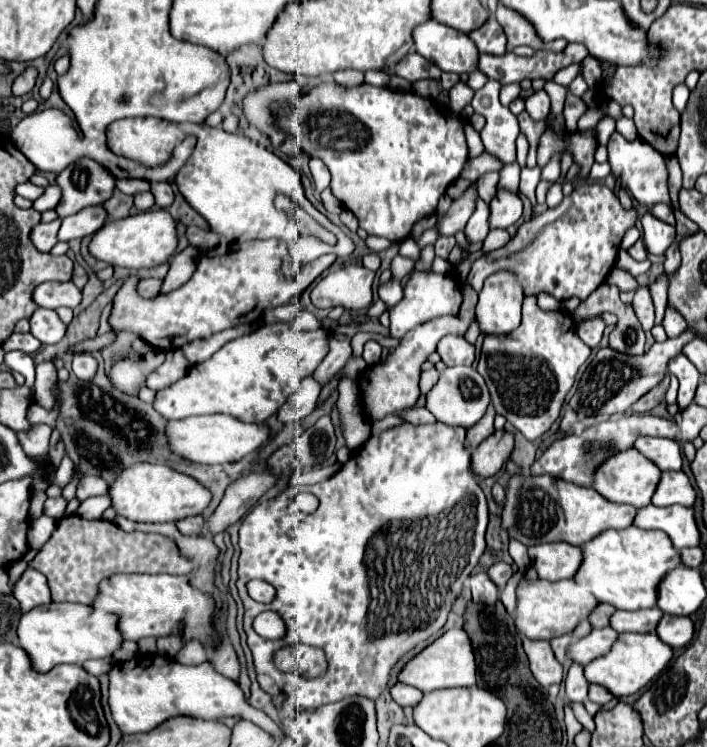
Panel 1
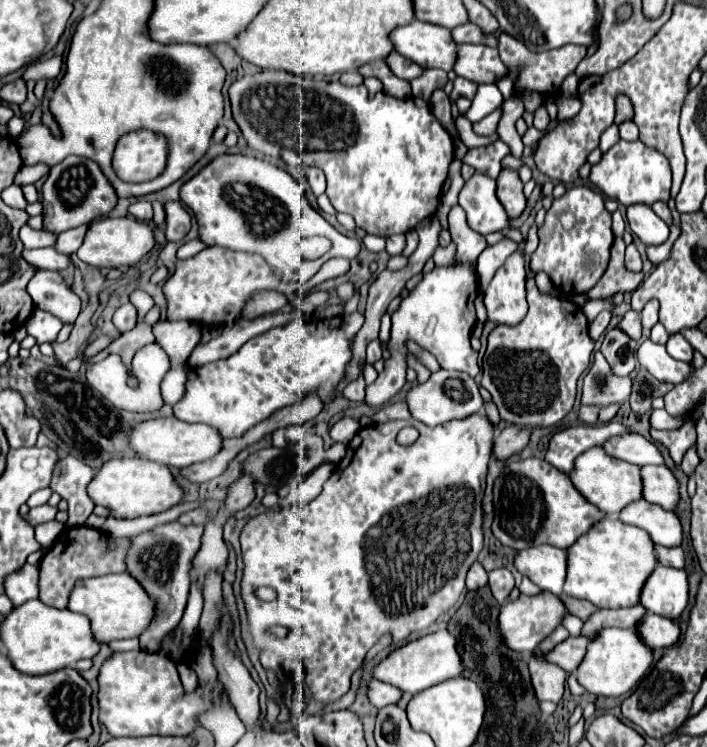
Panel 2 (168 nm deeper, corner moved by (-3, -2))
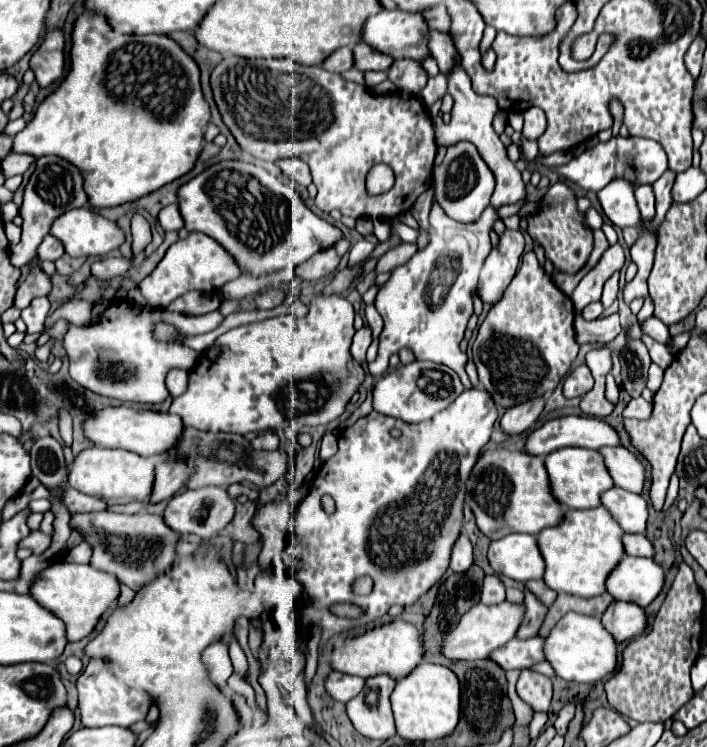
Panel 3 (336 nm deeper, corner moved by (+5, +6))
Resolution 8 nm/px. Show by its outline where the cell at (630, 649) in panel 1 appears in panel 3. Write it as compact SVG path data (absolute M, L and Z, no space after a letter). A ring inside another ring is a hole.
M568 613L546 637L544 645L546 661L552 663L558 677L576 683L596 683L608 675L616 673L618 667L618 643L606 631L598 617L588 617L580 613Z

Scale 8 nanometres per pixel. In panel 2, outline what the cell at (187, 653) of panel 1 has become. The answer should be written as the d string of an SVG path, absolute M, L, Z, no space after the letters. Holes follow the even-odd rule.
M178 665L178 673L180 673L180 679L182 679L182 685L184 685L184 691L186 693L192 693L192 689L196 689L198 685L198 677L196 673L188 667L188 665Z

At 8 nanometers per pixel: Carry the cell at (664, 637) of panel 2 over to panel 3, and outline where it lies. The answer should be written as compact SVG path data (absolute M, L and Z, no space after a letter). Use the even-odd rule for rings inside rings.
M618 601L602 615L602 623L618 643L624 643L646 631L648 617L640 605Z

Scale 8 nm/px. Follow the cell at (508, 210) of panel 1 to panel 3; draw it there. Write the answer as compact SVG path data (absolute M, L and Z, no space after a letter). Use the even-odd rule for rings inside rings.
M456 67L450 75L448 75L448 93L454 97L454 109L452 109L452 119L450 123L444 123L442 116L438 115L433 119L435 139L438 145L452 145L456 141L470 141L478 147L482 159L486 161L486 165L490 167L490 171L496 177L496 191L492 195L492 205L494 207L502 207L502 205L510 205L520 201L526 195L526 187L524 181L520 177L520 171L514 167L514 163L508 159L506 155L506 147L502 145L500 137L494 133L492 129L492 119L498 113L498 105L496 99L486 97L486 95L478 95L472 85L470 85L470 77L468 73L464 73L462 67Z

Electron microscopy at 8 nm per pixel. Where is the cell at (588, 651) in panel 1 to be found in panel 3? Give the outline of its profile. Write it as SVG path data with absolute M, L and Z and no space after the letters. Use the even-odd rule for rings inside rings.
M532 637L532 639L512 639L506 645L498 647L492 655L492 661L496 661L504 669L524 669L532 667L536 663L544 661L544 637Z

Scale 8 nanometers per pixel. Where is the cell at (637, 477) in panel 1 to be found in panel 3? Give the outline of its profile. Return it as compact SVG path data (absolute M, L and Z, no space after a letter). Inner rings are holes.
M566 447L566 449L556 449L552 451L546 459L544 465L550 475L552 483L552 495L560 499L562 505L568 509L592 509L600 507L600 495L602 491L608 491L614 487L612 477L608 475L608 469L604 469L604 459L598 451L592 449L578 449L578 447Z

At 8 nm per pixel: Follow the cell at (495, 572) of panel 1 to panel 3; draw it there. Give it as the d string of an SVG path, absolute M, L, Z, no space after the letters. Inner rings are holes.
M486 575L482 587L482 603L494 605L502 601L504 601L504 583L498 579L498 575Z

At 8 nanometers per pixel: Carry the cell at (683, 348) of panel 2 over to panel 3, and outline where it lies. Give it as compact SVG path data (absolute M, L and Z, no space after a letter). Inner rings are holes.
M650 317L650 319L642 325L642 331L644 331L644 333L648 333L652 339L656 339L656 341L664 343L664 345L670 341L668 327L666 327L660 319L656 319L656 317Z

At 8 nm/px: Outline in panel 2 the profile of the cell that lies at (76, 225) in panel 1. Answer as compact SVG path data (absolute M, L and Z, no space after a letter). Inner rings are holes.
M88 225L78 227L76 231L64 231L64 235L58 235L54 249L56 249L58 253L62 253L62 255L72 255L72 253L76 253L78 247L80 247L80 243L82 243L82 239L84 239L86 227L88 227Z

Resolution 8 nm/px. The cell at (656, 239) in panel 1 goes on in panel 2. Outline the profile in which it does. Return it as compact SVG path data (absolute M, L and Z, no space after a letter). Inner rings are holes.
M628 205L626 221L632 233L636 233L644 245L660 245L664 239L668 239L668 225L648 205Z

